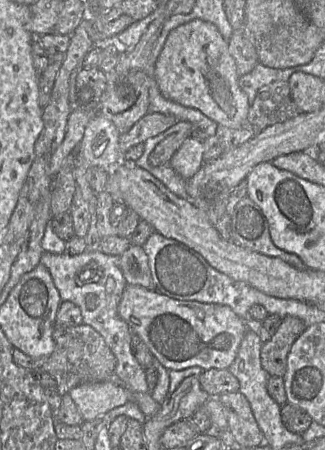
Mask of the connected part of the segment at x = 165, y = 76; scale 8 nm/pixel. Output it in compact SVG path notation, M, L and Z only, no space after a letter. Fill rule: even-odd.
M194 19L173 29L168 34L163 49L155 62L153 77L161 94L166 99L200 110L217 125L236 129L247 118L248 97L239 85L235 60L229 53L228 42L218 28L210 22Z

